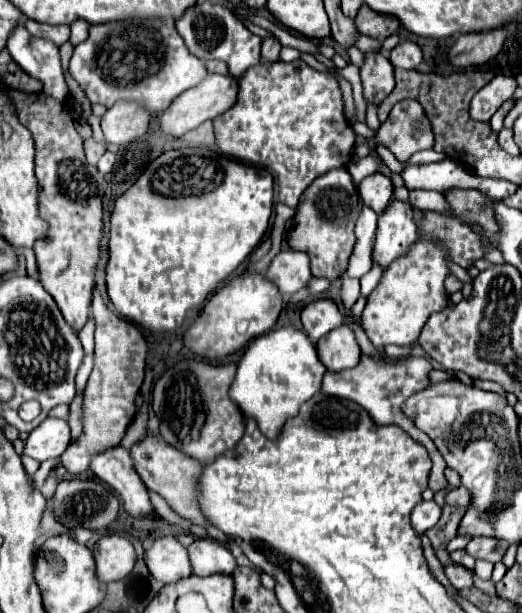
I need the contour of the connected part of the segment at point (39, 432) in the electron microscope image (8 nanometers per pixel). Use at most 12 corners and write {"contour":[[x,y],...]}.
{"contour":[[44,419],[24,441],[24,455],[58,459],[70,443],[64,419]]}

